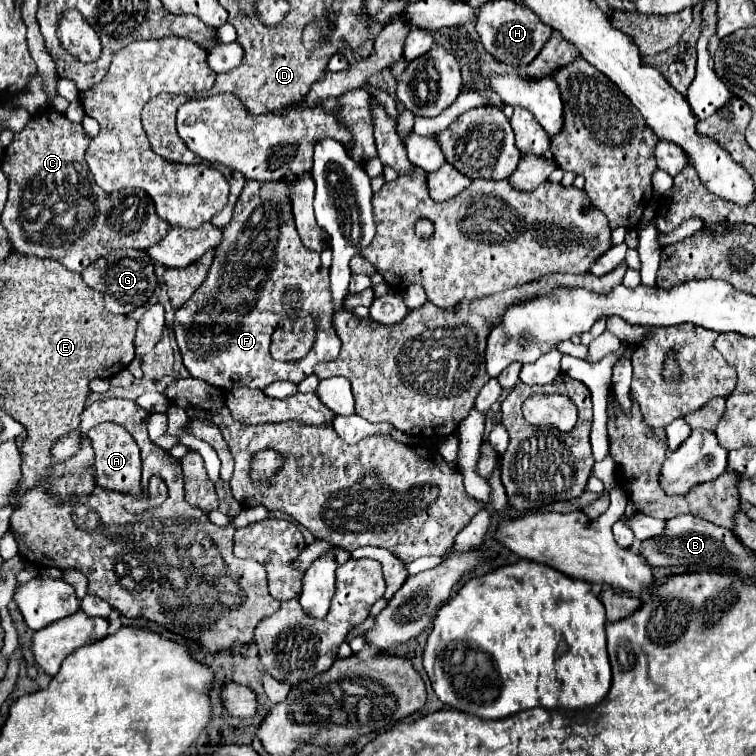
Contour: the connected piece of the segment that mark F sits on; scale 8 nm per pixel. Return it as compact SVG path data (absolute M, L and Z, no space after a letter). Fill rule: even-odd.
M246 180L234 216L224 228L224 240L220 248L216 248L206 282L198 288L196 296L176 312L176 342L184 366L194 378L220 388L244 384L248 388L264 390L264 386L276 380L298 384L312 374L318 362L334 360L338 356L340 338L330 324L330 270L322 266L320 252L306 248L296 232L290 188L290 180ZM290 288L296 288L302 298L302 308L298 312L318 314L318 334L314 348L308 354L308 362L278 362L270 354L272 332L280 322L280 314L284 314L282 298Z

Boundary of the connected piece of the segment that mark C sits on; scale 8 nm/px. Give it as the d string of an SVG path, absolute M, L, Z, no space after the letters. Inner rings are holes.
M46 108L34 114L26 124L26 128L14 136L14 142L8 148L4 148L2 172L10 180L10 192L8 192L6 208L2 212L4 214L2 224L16 252L36 258L54 258L60 260L68 270L82 272L92 260L106 256L110 250L116 248L146 250L166 236L170 226L164 220L160 220L160 216L154 210L152 198L144 190L124 190L124 192L106 194L102 188L96 188L88 164L84 160L84 152L88 144L90 138L84 132L82 124L74 124L54 108ZM78 192L80 196L84 196L84 202L80 200L82 210L78 210L80 212L78 226L74 226Z

